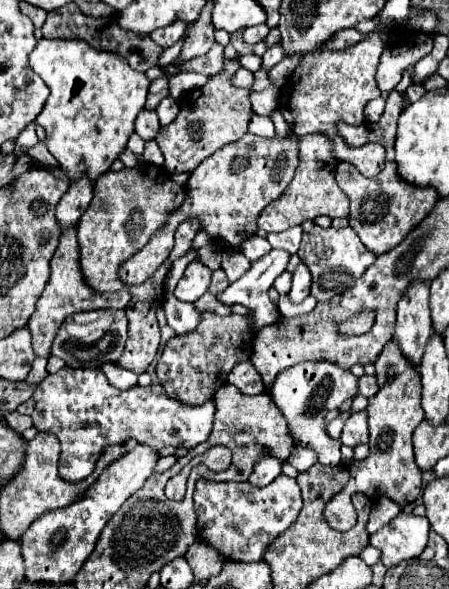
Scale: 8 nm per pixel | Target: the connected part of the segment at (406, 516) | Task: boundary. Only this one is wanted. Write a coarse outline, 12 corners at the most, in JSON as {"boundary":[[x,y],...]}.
{"boundary":[[399,512],[371,534],[391,568],[427,546],[425,516]]}

